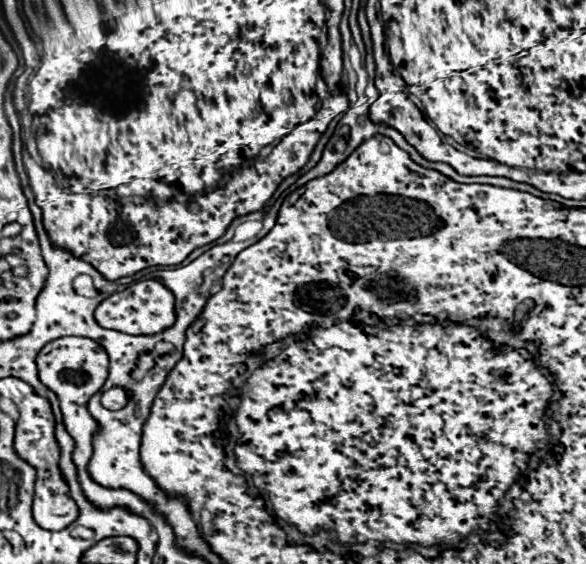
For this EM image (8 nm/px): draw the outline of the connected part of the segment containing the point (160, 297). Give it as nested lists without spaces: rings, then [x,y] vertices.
[[[141,280],[141,282],[127,286],[123,292],[117,292],[117,294],[105,298],[95,310],[95,320],[103,328],[133,334],[133,336],[137,336],[137,334],[145,334],[145,336],[159,334],[159,332],[171,328],[177,320],[175,296],[171,290],[167,290],[157,280]]]

